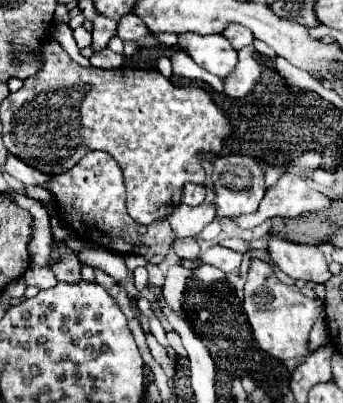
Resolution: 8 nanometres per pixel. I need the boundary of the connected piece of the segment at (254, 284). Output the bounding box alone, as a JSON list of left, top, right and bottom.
[243,259,325,359]

